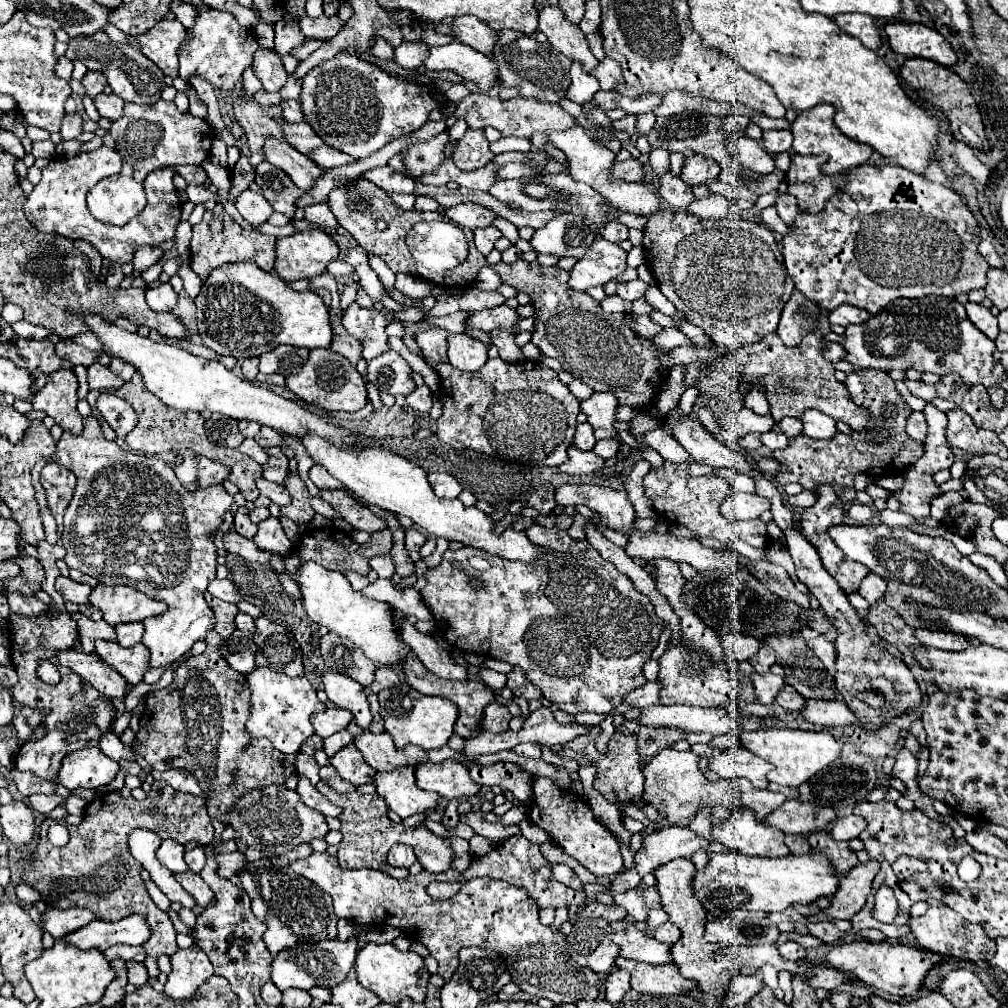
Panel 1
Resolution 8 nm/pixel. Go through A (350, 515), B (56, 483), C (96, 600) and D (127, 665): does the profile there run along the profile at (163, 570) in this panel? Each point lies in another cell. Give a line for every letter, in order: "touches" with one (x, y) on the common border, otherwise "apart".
A: apart
B: touches (47, 498)
C: touches (145, 595)
D: touches (148, 652)

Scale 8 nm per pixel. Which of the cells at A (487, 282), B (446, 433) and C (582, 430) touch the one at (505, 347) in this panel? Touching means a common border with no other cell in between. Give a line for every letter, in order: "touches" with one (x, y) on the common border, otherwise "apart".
A: apart
B: touches (509, 362)
C: apart

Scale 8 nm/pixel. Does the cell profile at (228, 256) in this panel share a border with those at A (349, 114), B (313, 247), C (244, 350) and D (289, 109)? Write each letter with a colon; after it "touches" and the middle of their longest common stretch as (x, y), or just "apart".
A: apart
B: touches (275, 255)
C: touches (238, 263)
D: apart

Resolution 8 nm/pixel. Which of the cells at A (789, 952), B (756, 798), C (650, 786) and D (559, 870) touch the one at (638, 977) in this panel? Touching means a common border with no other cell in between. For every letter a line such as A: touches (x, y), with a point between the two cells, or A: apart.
A: apart
B: apart
C: apart
D: apart

